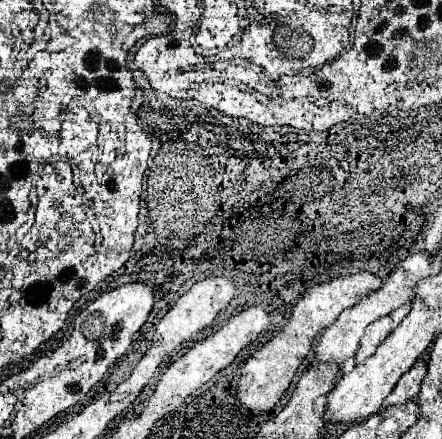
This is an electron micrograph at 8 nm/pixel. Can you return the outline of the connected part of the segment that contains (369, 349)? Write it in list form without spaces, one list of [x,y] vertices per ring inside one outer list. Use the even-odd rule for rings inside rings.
[[[411,302],[403,304],[401,308],[393,310],[391,314],[379,318],[379,320],[373,322],[371,326],[367,326],[367,330],[365,330],[363,338],[361,338],[361,346],[359,346],[357,354],[355,354],[355,364],[357,364],[357,366],[363,364],[369,356],[375,354],[377,346],[401,324],[401,320],[409,314],[409,310],[411,310]]]

